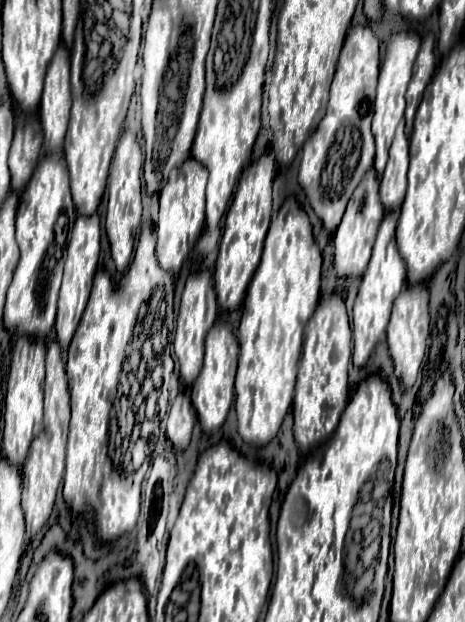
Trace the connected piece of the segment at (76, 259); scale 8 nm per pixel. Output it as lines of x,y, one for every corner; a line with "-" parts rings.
79,216
71,234
71,240
67,244
67,262
65,262
65,274
63,274
63,286
59,294
59,310
57,310
57,322
55,322
55,334
57,342
61,344
63,354
67,354
71,338
77,330
79,318
87,306
87,298
91,294
91,282
97,270
99,262
99,252
101,252
101,224
99,216

